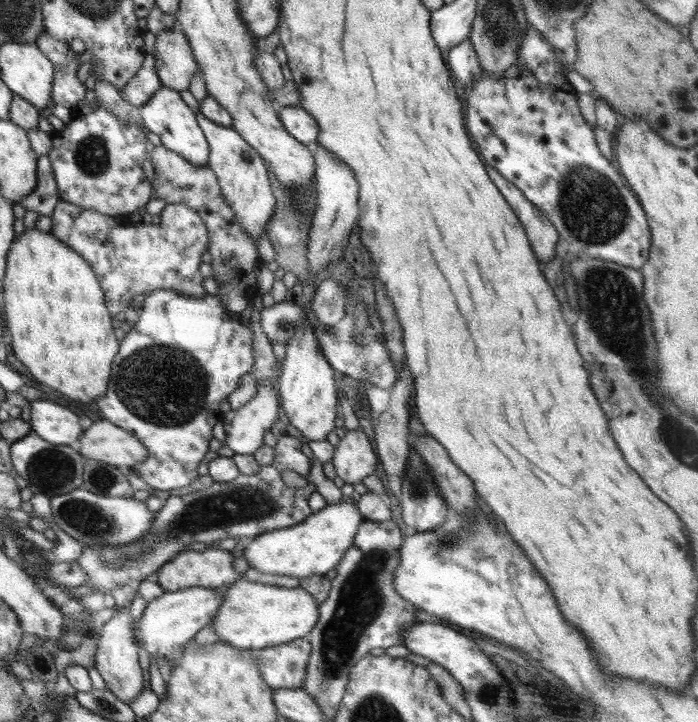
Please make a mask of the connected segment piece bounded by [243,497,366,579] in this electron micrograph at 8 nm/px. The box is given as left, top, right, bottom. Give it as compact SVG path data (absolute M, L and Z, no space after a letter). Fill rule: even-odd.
M348 497L337 504L326 505L297 525L265 531L250 539L243 550L244 560L263 573L296 576L299 579L313 574L325 575L335 568L346 549L353 545L356 531L364 520L357 503Z

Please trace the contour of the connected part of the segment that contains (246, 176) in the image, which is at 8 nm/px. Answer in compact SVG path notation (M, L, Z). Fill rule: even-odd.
M200 112L195 115L209 146L207 166L214 170L220 185L221 197L229 203L234 216L241 223L242 230L257 242L266 231L266 225L272 218L275 205L267 163L234 128L214 123Z

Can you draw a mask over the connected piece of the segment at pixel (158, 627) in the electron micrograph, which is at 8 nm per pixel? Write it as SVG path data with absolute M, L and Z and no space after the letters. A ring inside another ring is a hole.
M196 586L158 596L148 603L142 616L132 624L137 646L141 646L157 658L164 655L177 656L184 645L194 640L200 630L214 622L214 616L222 606L226 589L226 586L220 589Z

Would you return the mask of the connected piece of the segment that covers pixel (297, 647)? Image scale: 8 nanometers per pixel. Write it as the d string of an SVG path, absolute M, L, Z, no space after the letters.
M306 637L258 651L258 671L273 689L302 688L311 644Z

